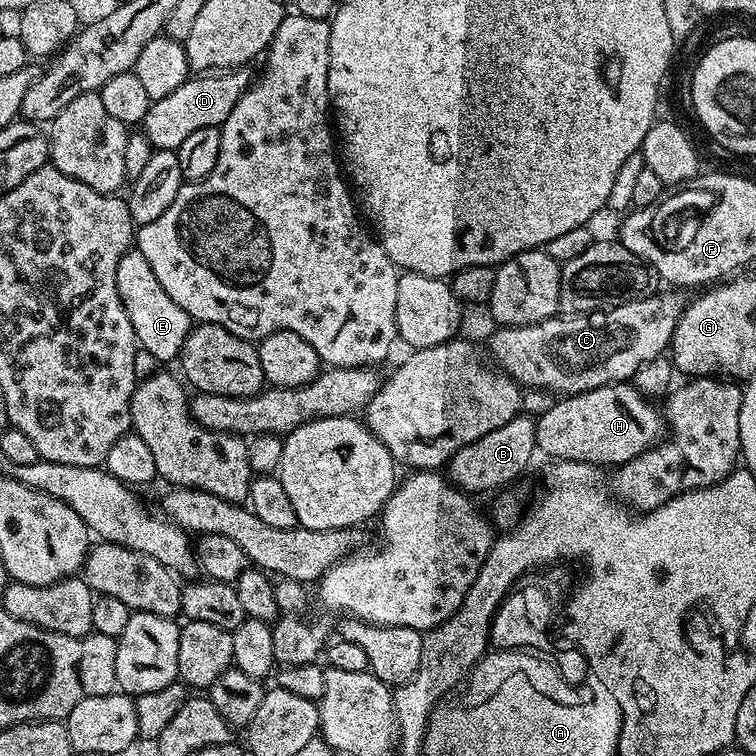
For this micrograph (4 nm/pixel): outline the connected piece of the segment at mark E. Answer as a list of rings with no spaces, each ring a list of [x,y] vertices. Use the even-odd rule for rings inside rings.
[[[129,250],[118,262],[118,298],[122,298],[126,318],[130,318],[130,326],[134,326],[136,343],[144,348],[156,360],[175,361],[184,348],[188,333],[194,327],[192,317],[162,290],[162,282],[154,278],[154,270],[150,270],[150,262],[142,258],[142,254],[135,250]]]

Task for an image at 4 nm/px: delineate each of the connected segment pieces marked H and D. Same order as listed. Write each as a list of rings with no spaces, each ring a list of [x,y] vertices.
[[[621,382],[618,384],[607,384],[602,387],[595,387],[594,390],[582,391],[576,395],[565,396],[553,401],[553,404],[544,415],[537,417],[536,420],[536,446],[541,455],[546,454],[550,456],[552,460],[564,460],[564,461],[585,461],[587,464],[594,464],[599,467],[606,467],[606,464],[612,464],[611,466],[619,466],[625,464],[627,461],[638,454],[644,453],[645,450],[660,442],[666,432],[666,422],[661,414],[661,411],[651,405],[653,404],[649,399],[646,399],[644,394],[641,393],[635,385],[628,382]]]
[[[241,66],[231,70],[213,70],[207,74],[192,74],[187,80],[166,94],[166,98],[152,101],[150,110],[146,110],[146,118],[142,125],[144,136],[153,146],[153,149],[170,152],[182,146],[186,137],[195,134],[197,130],[219,128],[230,118],[230,110],[242,98],[242,94],[252,83],[253,73],[248,73],[247,67]]]

